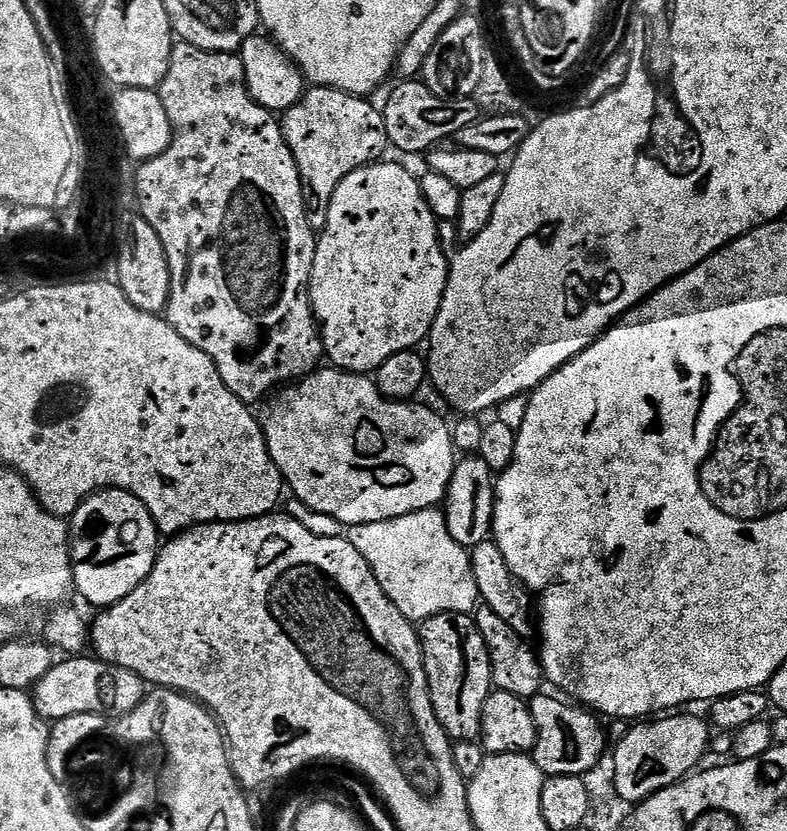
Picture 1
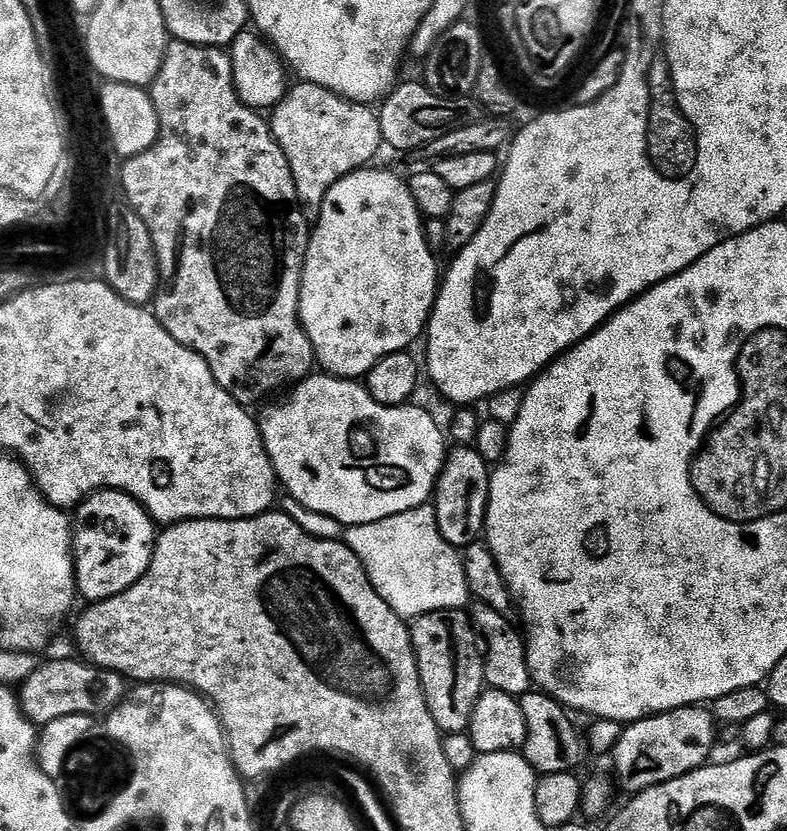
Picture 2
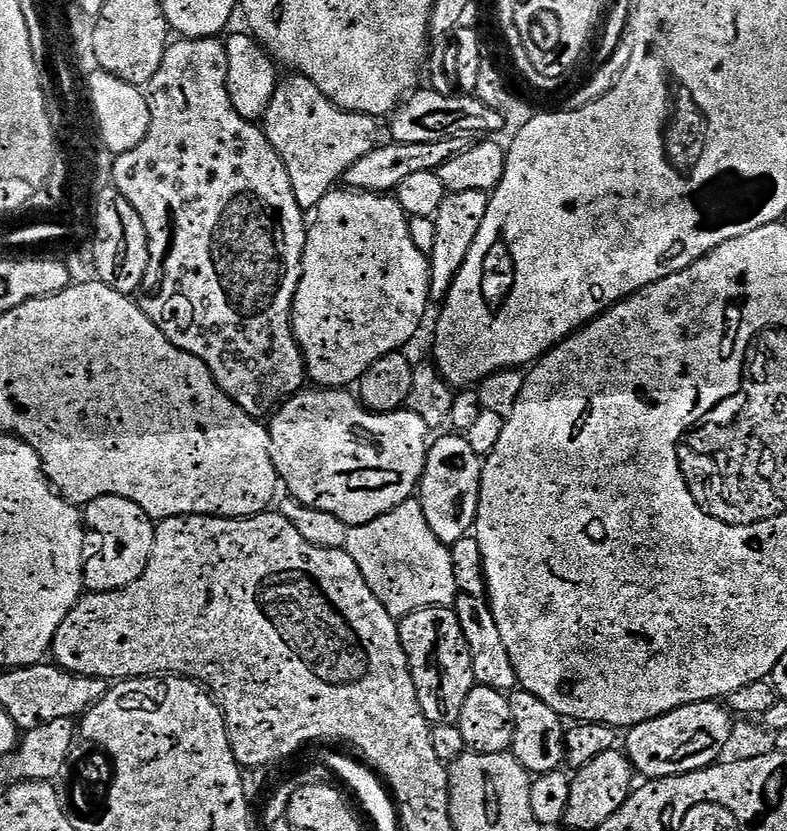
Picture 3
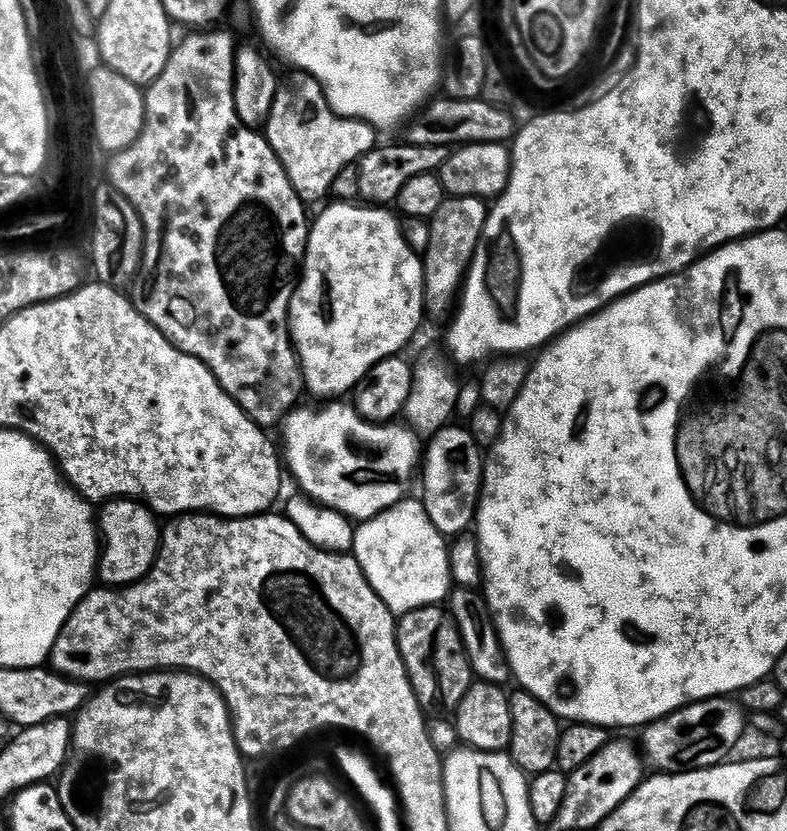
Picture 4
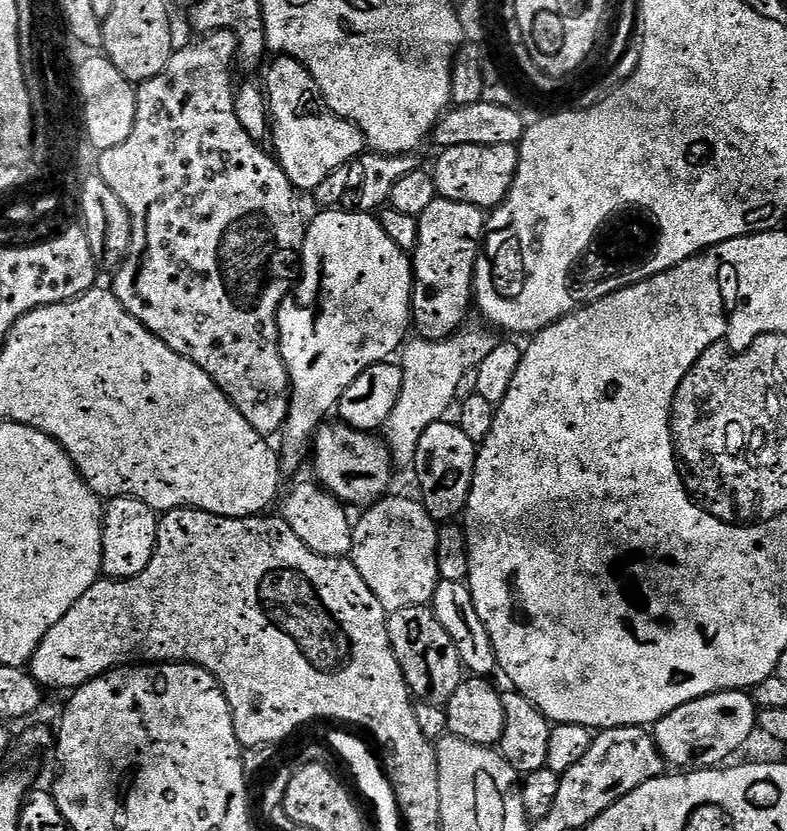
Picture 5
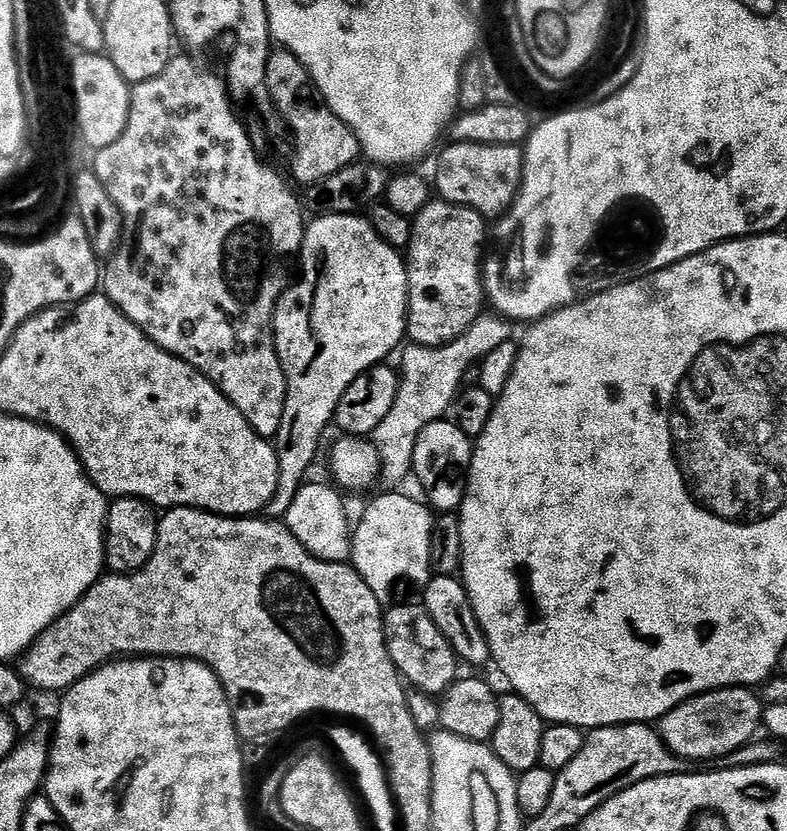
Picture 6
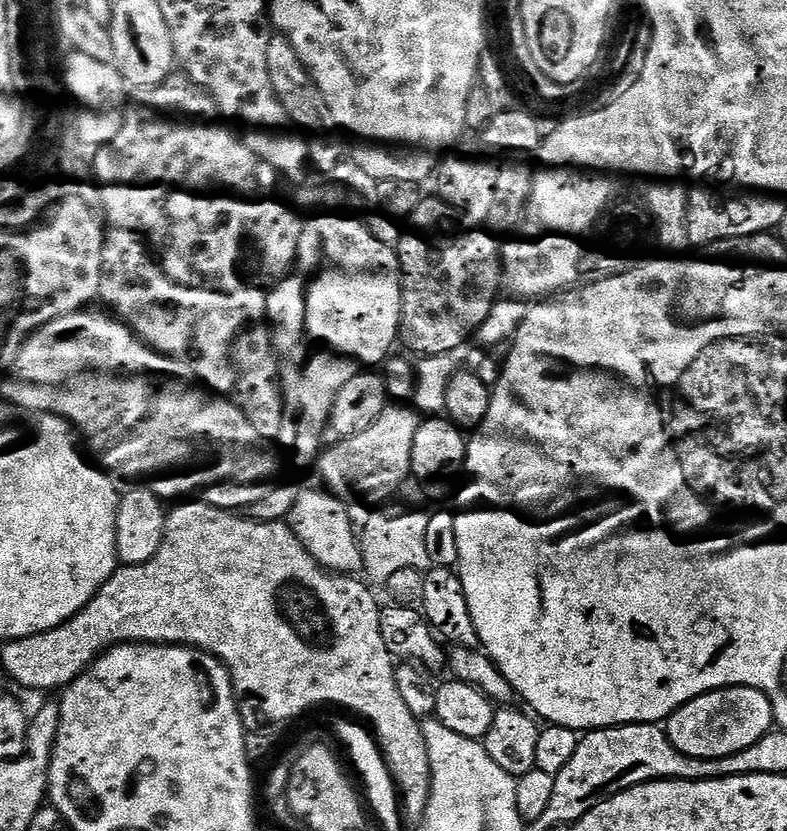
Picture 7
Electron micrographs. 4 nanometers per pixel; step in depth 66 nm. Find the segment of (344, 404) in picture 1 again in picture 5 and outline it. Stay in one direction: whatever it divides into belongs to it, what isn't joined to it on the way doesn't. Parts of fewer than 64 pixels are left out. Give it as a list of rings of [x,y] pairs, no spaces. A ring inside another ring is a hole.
[[[343,422],[332,423],[325,423],[314,437],[315,479],[345,505],[371,506],[391,489],[392,453],[379,435],[359,432]]]

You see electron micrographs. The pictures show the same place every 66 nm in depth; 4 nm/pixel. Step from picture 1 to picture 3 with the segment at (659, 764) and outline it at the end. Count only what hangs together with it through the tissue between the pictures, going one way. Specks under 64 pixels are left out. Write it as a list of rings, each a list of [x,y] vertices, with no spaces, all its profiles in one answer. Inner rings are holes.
[[[703,700],[675,708],[653,720],[635,724],[627,729],[626,755],[637,773],[648,780],[665,780],[671,776],[685,776],[710,768],[731,745],[734,716],[723,703]]]

